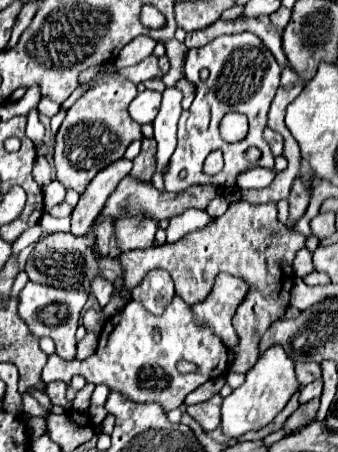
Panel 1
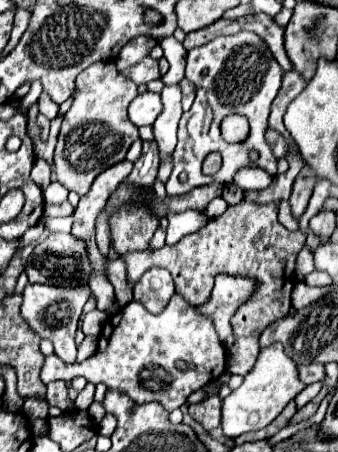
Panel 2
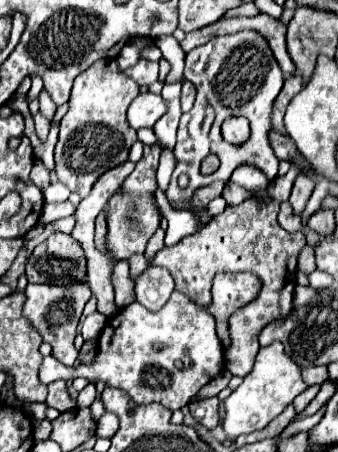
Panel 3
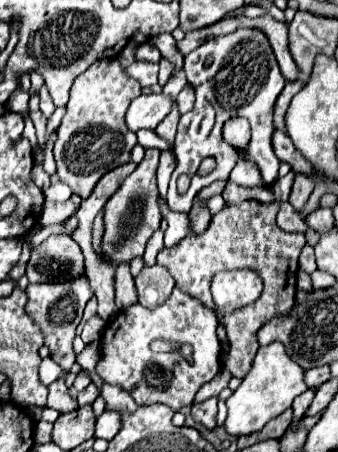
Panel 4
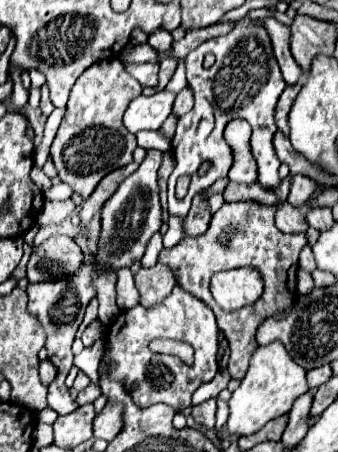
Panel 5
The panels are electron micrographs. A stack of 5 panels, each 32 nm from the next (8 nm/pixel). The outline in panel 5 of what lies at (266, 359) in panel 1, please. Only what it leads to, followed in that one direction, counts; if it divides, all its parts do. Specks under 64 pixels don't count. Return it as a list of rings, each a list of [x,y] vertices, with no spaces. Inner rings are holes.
[[[280,342],[258,346],[250,358],[246,376],[242,378],[240,386],[232,392],[232,398],[228,402],[230,418],[226,422],[226,428],[230,434],[238,434],[238,436],[254,434],[266,422],[290,412],[294,400],[306,392],[308,392],[306,370],[288,356],[286,348]]]

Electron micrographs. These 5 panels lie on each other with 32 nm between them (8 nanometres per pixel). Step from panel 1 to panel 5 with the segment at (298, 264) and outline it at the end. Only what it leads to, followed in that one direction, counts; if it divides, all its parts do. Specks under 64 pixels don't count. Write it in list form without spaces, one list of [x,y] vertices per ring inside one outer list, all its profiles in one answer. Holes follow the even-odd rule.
[[[306,246],[306,248],[300,252],[300,268],[308,270],[308,272],[314,272],[314,270],[316,270],[316,262],[314,262],[314,256],[312,256],[310,246]]]

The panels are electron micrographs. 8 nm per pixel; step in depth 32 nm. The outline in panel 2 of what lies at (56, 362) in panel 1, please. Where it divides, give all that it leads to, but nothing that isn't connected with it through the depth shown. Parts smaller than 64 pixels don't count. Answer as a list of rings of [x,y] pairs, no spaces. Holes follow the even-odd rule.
[[[174,294],[160,314],[150,314],[140,302],[130,302],[120,312],[108,318],[98,338],[98,350],[92,358],[76,364],[64,364],[58,356],[46,356],[40,380],[44,384],[52,380],[70,382],[76,376],[84,376],[88,382],[104,382],[108,388],[128,394],[136,404],[160,402],[168,410],[176,410],[186,404],[188,396],[206,384],[194,384],[206,374],[214,372],[214,380],[226,370],[226,352],[218,340],[214,324],[208,316],[200,314],[196,306],[188,304],[184,296]],[[184,360],[194,368],[186,372],[176,368],[176,362]]]

